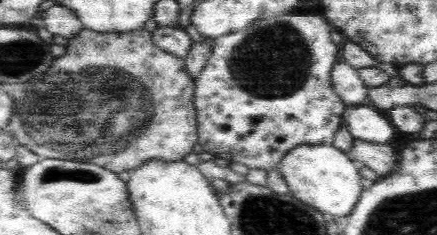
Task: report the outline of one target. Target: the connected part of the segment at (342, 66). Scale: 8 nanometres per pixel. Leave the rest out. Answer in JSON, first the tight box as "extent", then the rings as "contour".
{"extent":[331,59,368,105],"contour":[[[339,59],[331,71],[333,89],[346,105],[362,104],[367,99],[368,87],[360,78],[358,70],[347,61]]]}

